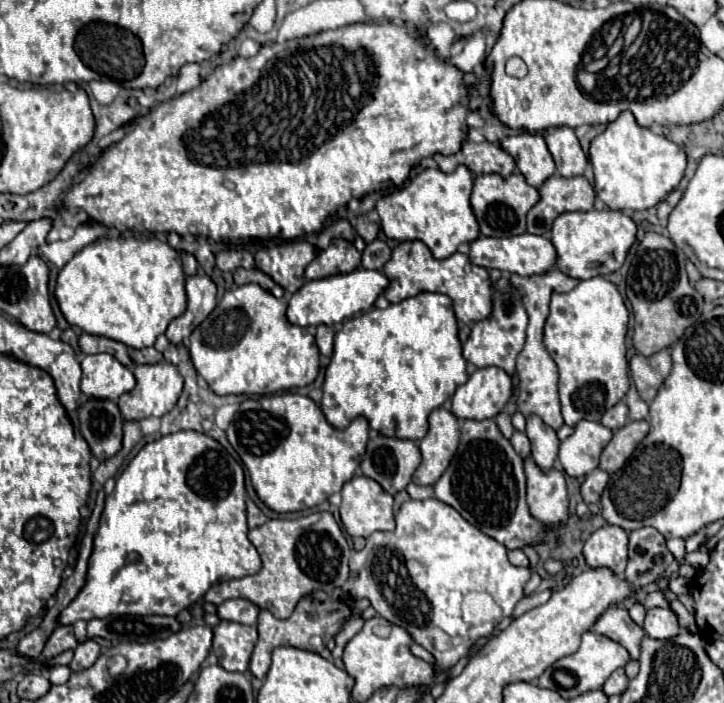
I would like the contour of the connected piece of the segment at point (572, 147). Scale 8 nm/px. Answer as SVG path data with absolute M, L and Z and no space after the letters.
M558 127L552 135L546 135L546 145L554 157L556 173L562 177L582 175L588 159L570 127Z

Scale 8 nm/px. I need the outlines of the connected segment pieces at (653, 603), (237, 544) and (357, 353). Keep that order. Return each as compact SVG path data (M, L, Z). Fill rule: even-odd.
M656 589L656 591L648 593L646 599L644 599L644 605L646 605L648 609L650 609L650 607L670 607L670 603L666 601L662 589Z
M178 431L172 435L166 435L158 441L148 443L146 447L140 449L140 453L130 461L130 465L120 473L114 491L106 497L106 505L100 517L100 527L98 533L94 535L94 551L90 555L90 563L88 563L88 581L84 585L84 589L78 593L78 597L58 615L58 625L74 625L80 619L102 619L102 617L110 617L110 615L178 615L182 609L192 607L194 603L198 603L204 593L220 583L220 581L228 581L228 579L240 579L246 575L254 575L256 571L260 571L262 561L260 557L256 557L256 547L250 543L248 539L248 525L246 525L246 487L244 487L244 469L242 465L236 461L232 463L232 459L220 459L220 443L214 441L212 437L204 435L204 433L196 433L196 431Z
M422 291L400 303L390 303L386 309L372 309L352 317L336 333L334 355L326 367L322 411L330 425L344 429L356 417L366 417L370 427L388 437L422 439L428 431L428 415L452 397L456 387L466 383L466 359L458 339L458 323L452 309L452 299L442 293Z

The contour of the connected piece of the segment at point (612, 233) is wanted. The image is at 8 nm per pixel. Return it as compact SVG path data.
M576 211L562 213L552 225L552 245L556 247L556 269L574 279L592 279L618 271L636 241L636 223L620 211Z

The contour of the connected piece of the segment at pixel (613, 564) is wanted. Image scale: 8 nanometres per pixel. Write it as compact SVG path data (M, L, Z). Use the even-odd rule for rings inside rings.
M604 525L584 543L584 561L588 567L606 567L624 577L628 561L628 533L616 525Z

